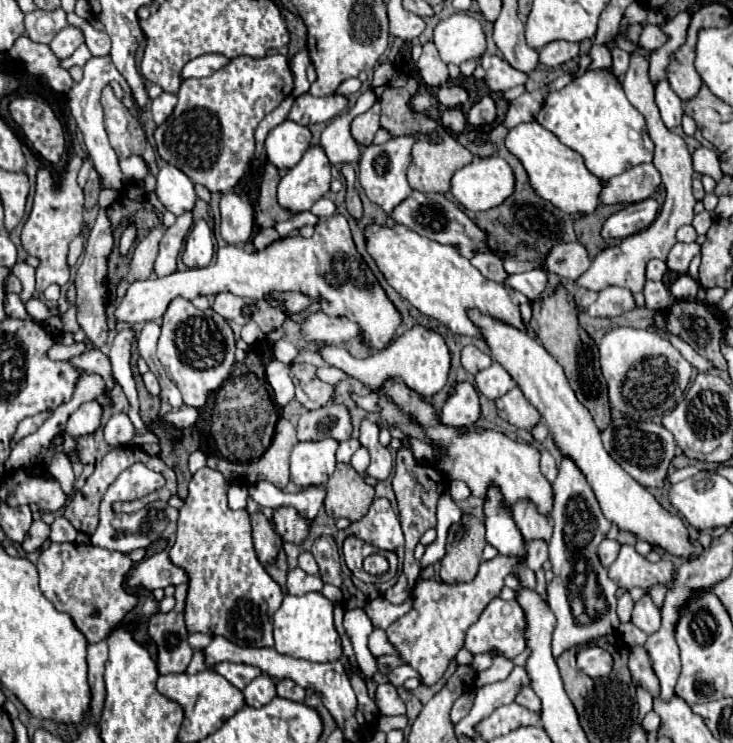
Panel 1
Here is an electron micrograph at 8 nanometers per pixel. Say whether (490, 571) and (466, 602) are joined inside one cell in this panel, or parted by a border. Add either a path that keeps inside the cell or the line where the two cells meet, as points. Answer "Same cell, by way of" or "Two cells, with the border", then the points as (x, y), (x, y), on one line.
Same cell, by way of (481, 589)

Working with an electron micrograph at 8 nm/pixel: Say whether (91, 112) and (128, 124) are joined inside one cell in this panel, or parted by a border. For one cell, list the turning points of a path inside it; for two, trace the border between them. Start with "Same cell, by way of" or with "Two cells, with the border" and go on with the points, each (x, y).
Two cells, with the border (110, 85), (103, 88), (100, 103), (104, 112), (105, 130), (115, 154), (120, 159)

